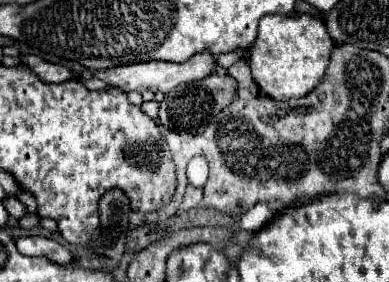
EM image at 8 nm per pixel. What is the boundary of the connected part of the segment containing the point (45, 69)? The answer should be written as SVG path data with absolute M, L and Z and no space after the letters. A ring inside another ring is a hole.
M24 56L22 64L26 64L28 68L32 68L44 82L68 82L72 78L72 72L62 66L62 64L50 64L46 60L42 60L40 56Z

